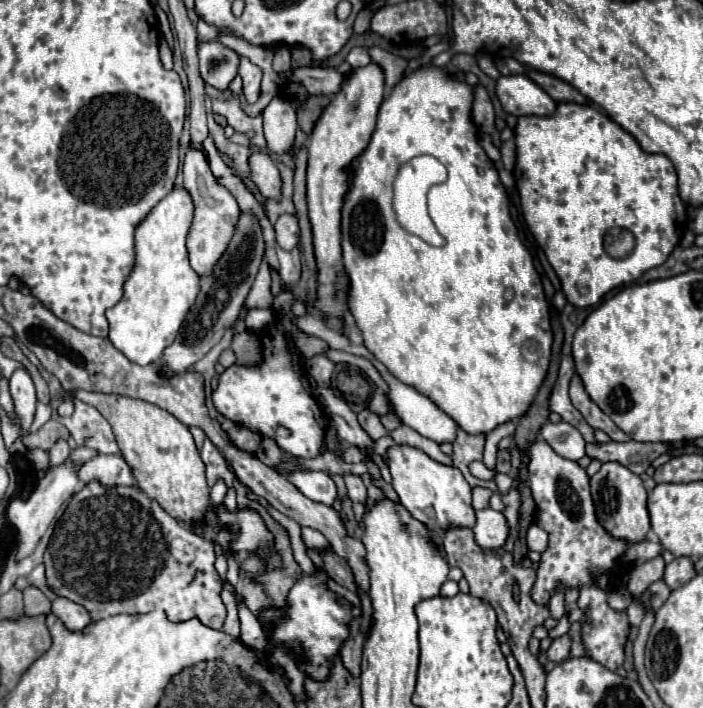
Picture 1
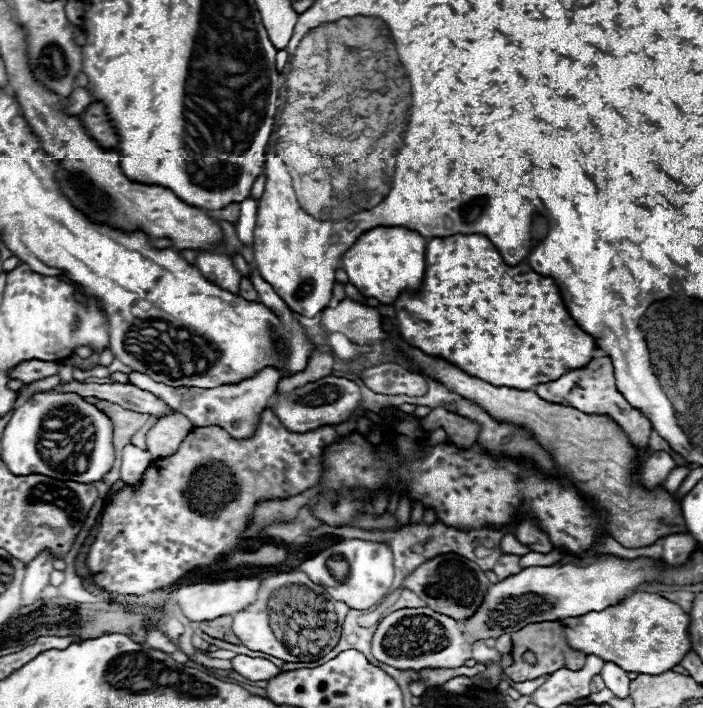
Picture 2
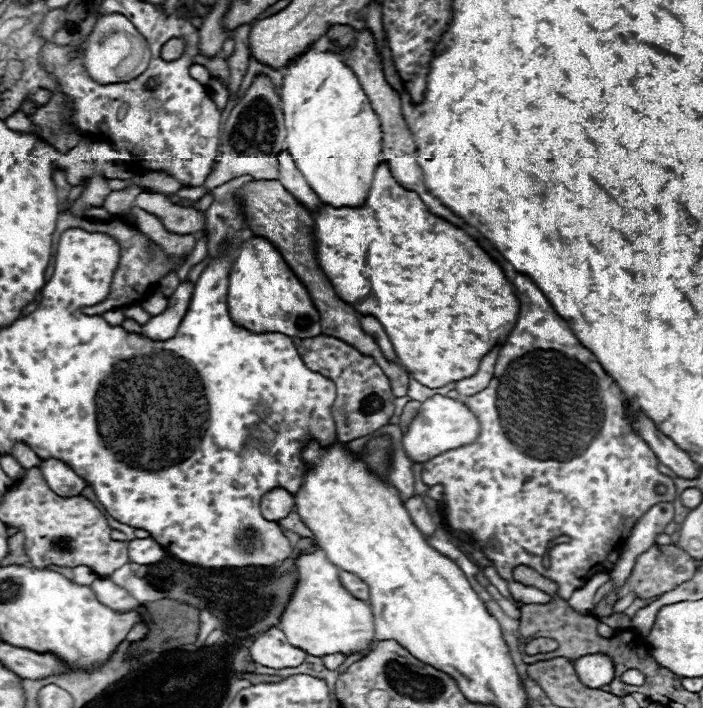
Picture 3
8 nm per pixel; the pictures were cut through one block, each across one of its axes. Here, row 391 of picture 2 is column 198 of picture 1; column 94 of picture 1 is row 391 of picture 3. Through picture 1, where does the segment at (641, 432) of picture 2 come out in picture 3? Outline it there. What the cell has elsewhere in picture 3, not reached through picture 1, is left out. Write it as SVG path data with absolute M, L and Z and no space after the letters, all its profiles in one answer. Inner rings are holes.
M518 274L514 278L514 288L516 288L516 294L520 298L520 314L518 314L518 320L516 320L516 326L512 328L508 340L504 342L504 346L500 348L500 354L498 354L498 360L496 360L496 366L494 366L494 374L492 374L492 382L488 384L486 390L474 394L474 396L466 396L462 398L464 404L476 414L478 422L480 422L480 434L478 438L472 442L472 444L466 444L466 446L460 446L460 448L454 448L454 450L448 450L432 460L428 460L424 466L422 466L422 482L426 486L434 486L434 484L444 484L444 520L450 528L454 530L464 530L464 532L470 532L478 542L482 542L482 548L484 548L484 556L488 560L492 560L492 566L498 570L498 574L508 582L508 588L510 588L510 594L516 602L522 602L522 604L544 604L544 602L550 602L552 596L546 594L546 592L540 592L536 588L530 588L530 586L522 586L518 584L514 578L512 578L512 570L520 564L524 566L530 566L534 568L538 574L546 574L548 570L542 566L542 556L546 554L548 550L548 542L558 538L558 536L570 536L570 538L582 538L584 540L584 552L586 552L586 580L584 584L598 572L604 572L608 570L620 556L620 550L624 546L624 542L628 540L630 536L630 530L634 528L634 524L658 502L672 502L676 498L676 488L674 488L674 482L672 478L664 476L658 472L658 458L654 456L652 448L644 442L644 438L632 428L632 422L628 418L628 406L622 398L622 392L620 388L614 384L614 380L604 372L604 368L598 364L596 356L584 348L580 344L580 340L574 336L574 332L568 328L566 320L562 320L554 308L550 306L550 302L544 298L544 294L540 292L540 288L524 274ZM656 484L664 484L666 486L666 492L664 494L658 494L654 488Z

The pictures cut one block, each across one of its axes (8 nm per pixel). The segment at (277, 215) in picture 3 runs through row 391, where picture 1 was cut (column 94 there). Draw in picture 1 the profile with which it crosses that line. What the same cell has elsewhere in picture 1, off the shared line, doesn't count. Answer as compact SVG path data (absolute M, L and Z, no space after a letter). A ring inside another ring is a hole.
M84 390L78 392L78 398L94 406L110 422L124 460L130 464L136 478L140 478L140 488L170 516L184 522L190 530L202 532L200 520L204 518L210 504L210 490L204 476L206 466L190 430L164 408L144 400Z

